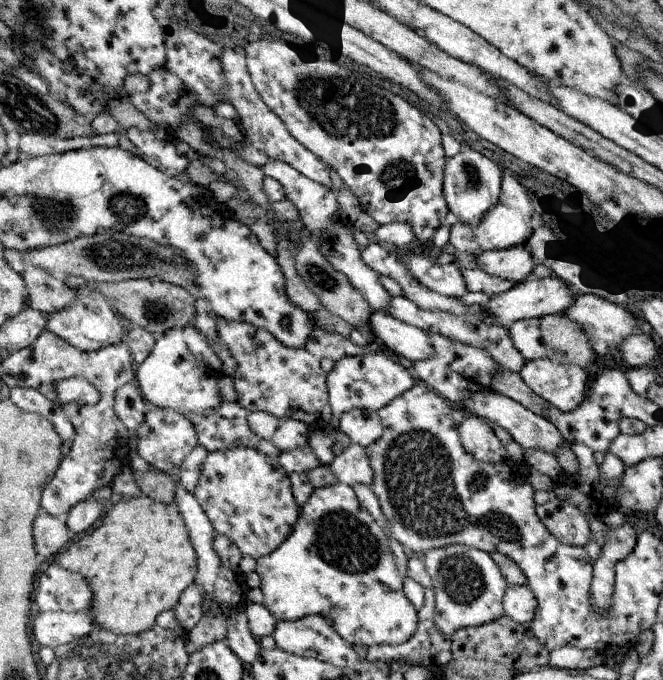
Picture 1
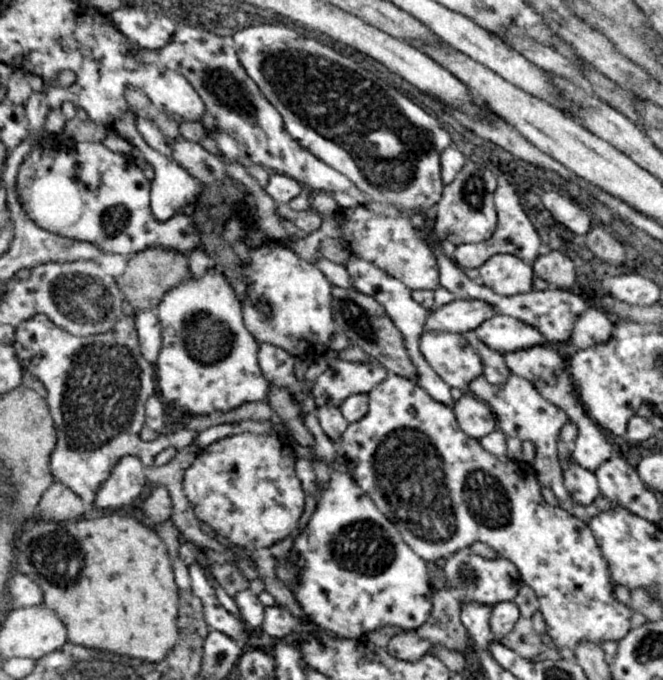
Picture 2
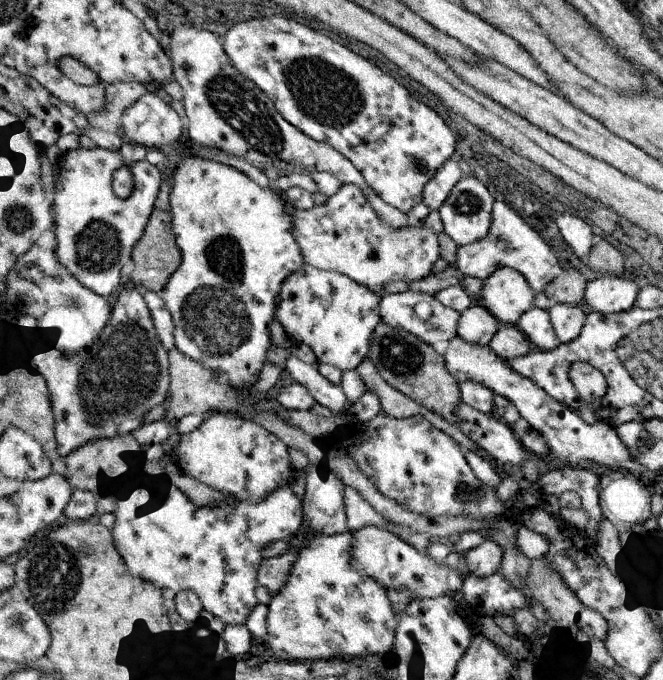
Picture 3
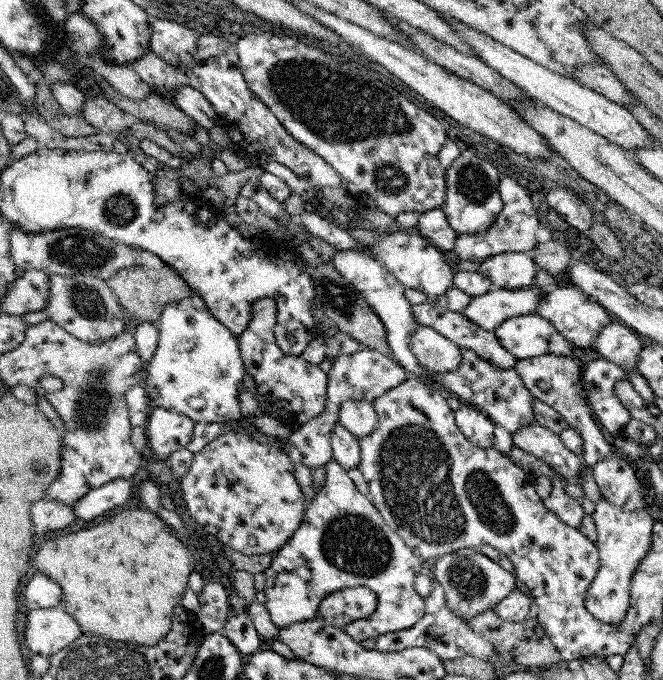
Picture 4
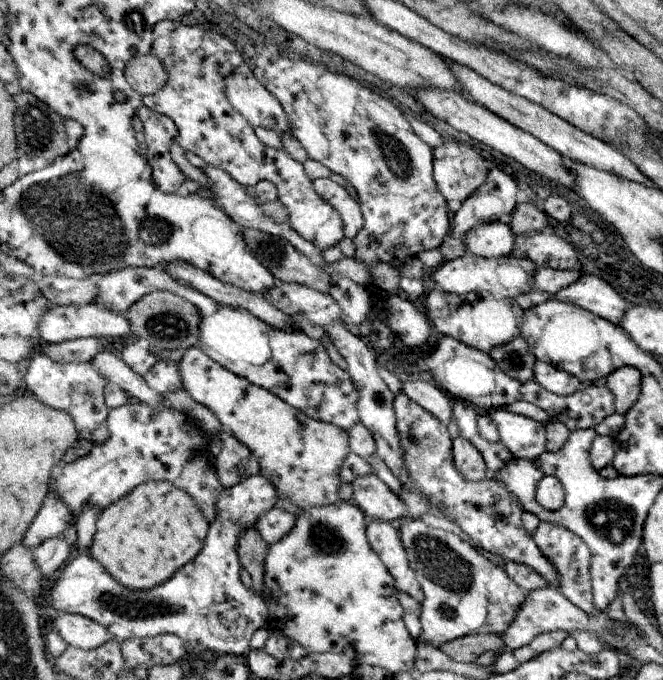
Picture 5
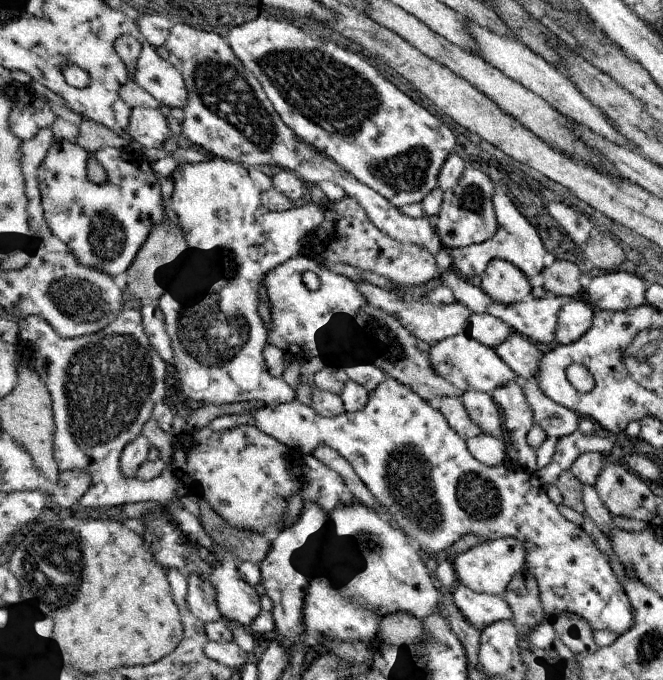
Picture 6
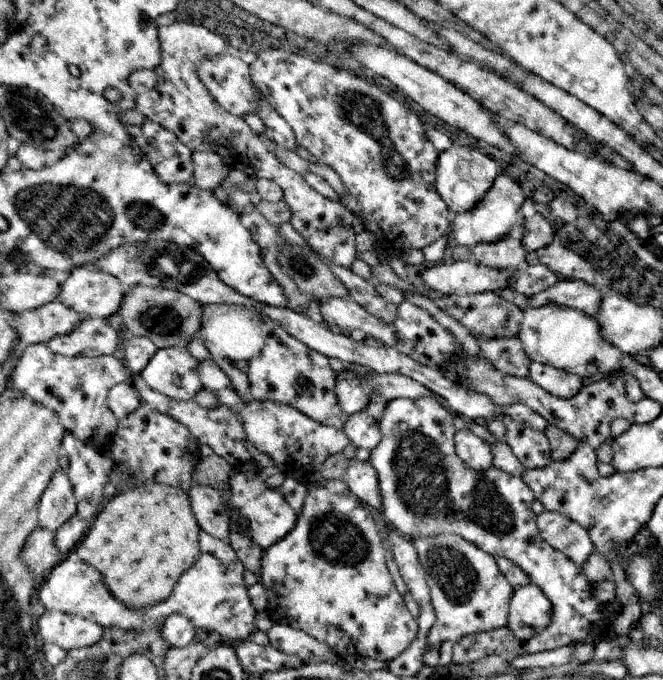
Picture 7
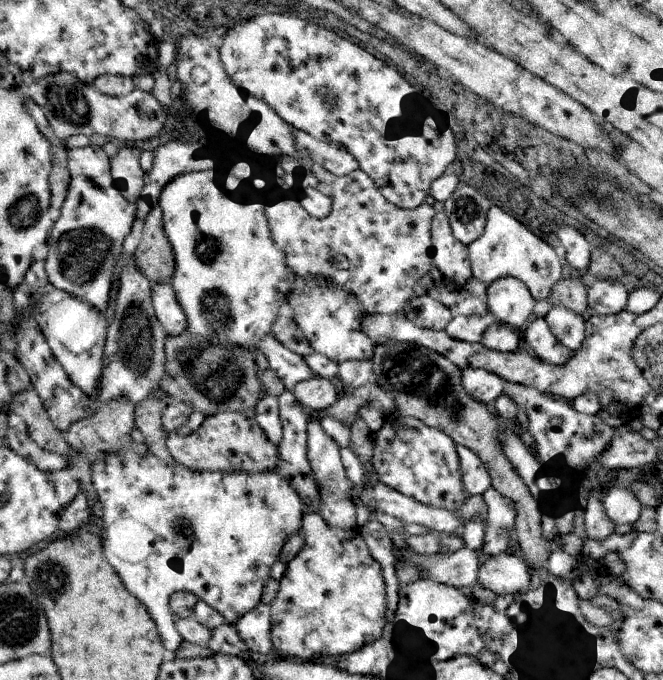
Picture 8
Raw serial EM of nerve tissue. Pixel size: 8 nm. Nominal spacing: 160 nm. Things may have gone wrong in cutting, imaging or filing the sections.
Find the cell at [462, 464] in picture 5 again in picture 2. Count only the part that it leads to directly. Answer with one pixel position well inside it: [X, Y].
[473, 416]

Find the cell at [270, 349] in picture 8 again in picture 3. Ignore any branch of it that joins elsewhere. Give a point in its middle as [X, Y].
[327, 394]

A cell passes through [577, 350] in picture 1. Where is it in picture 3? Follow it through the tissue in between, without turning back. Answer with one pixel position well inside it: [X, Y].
[477, 326]

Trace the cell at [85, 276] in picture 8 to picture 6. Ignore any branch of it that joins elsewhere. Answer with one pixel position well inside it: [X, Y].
[106, 225]

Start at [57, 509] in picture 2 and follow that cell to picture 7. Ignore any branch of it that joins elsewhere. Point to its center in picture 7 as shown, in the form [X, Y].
[42, 555]

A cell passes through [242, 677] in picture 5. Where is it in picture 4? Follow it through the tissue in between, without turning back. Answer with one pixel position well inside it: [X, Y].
[219, 665]

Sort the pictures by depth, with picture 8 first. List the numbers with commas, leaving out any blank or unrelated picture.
8, 3, 6, 2, 4, 1, 7, 5

